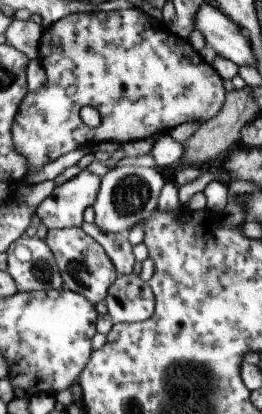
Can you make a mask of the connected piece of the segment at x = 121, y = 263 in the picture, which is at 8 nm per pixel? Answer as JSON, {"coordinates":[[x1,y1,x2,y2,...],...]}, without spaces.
{"coordinates":[[84,222,83,229,88,232,108,252,109,258,116,265,119,275,130,275,136,265,133,245,129,242,127,234,107,234,97,223]]}

